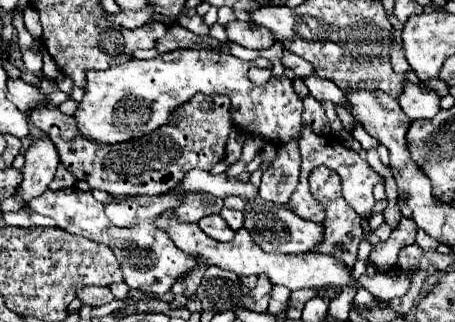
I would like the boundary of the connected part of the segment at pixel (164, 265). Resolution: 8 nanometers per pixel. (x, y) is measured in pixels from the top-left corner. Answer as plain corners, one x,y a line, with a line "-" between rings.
66,187
60,191
48,189
44,195
32,199
28,207
40,215
52,217
58,223
58,227
68,233
82,235
96,243
108,245
114,251
116,259
120,261
120,269
124,273
124,283
130,289
164,295
178,277
192,271
198,263
196,257
180,251
176,245
172,245
172,239
162,229
158,229
154,223
144,223
140,227
130,227
130,229
118,229
118,227
110,225
106,213
104,213
104,205
100,201
96,201
90,191
82,191
78,187

